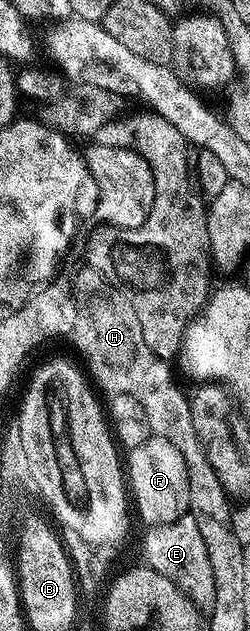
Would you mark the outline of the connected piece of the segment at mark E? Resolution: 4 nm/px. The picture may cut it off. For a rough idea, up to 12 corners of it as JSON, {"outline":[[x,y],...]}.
{"outline":[[186,513],[152,526],[146,566],[169,577],[200,613],[215,600],[209,553]]}

